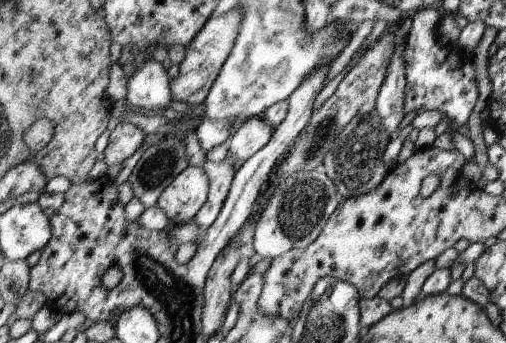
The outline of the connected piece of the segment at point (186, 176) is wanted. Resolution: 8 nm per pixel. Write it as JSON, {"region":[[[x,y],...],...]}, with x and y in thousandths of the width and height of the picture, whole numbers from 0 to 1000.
{"region":[[[370,484],[322,554],[308,601],[342,656],[375,647],[409,580],[409,507],[401,490]]]}

